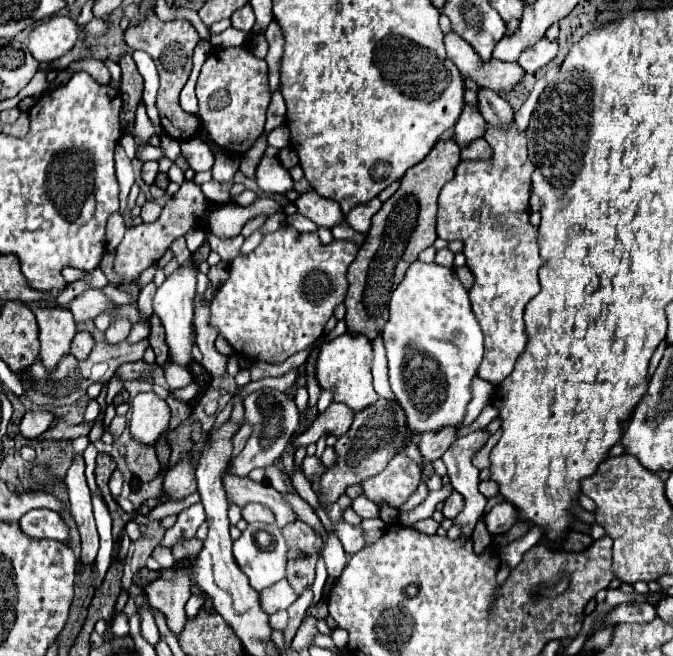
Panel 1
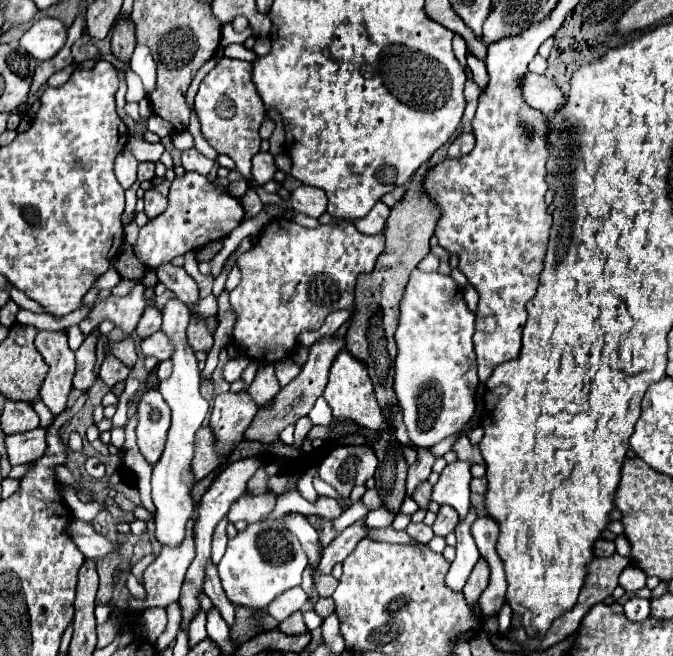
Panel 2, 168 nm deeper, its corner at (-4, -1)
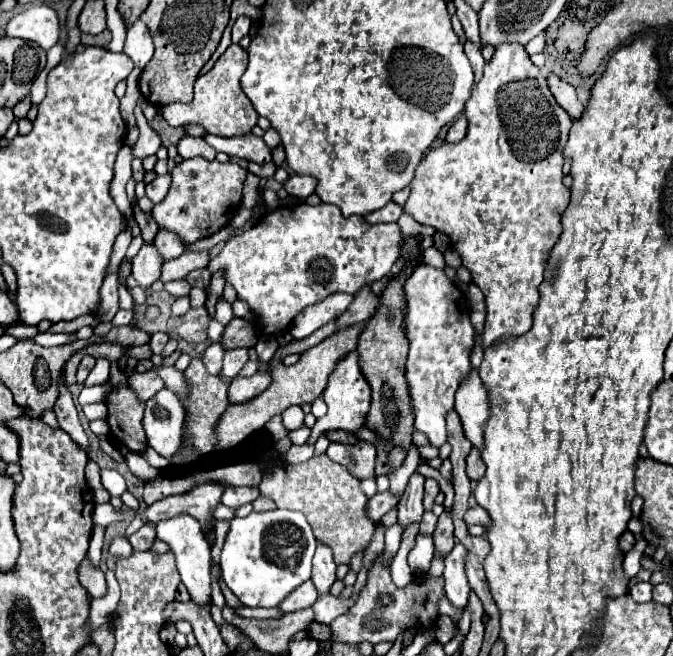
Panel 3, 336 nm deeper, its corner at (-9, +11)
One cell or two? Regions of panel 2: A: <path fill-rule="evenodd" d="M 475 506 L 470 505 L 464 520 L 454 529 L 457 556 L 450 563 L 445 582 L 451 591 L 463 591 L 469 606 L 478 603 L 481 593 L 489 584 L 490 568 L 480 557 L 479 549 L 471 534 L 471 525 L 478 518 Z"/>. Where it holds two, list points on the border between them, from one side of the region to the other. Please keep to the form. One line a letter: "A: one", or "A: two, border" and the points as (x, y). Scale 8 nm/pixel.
A: two, border (479, 556), (470, 573), (462, 590)

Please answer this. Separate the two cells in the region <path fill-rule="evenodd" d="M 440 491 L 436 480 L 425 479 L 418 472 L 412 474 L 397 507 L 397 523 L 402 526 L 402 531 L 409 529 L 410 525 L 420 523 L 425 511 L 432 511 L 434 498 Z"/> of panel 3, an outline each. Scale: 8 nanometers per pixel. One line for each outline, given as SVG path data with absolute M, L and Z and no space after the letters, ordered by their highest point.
M414 472L410 481L401 493L401 500L397 507L397 523L402 526L402 531L409 529L410 525L420 523L424 515L423 489L425 477Z
M432 478L425 479L424 489L423 489L423 506L425 511L432 511L436 495L439 494L440 488L438 482Z

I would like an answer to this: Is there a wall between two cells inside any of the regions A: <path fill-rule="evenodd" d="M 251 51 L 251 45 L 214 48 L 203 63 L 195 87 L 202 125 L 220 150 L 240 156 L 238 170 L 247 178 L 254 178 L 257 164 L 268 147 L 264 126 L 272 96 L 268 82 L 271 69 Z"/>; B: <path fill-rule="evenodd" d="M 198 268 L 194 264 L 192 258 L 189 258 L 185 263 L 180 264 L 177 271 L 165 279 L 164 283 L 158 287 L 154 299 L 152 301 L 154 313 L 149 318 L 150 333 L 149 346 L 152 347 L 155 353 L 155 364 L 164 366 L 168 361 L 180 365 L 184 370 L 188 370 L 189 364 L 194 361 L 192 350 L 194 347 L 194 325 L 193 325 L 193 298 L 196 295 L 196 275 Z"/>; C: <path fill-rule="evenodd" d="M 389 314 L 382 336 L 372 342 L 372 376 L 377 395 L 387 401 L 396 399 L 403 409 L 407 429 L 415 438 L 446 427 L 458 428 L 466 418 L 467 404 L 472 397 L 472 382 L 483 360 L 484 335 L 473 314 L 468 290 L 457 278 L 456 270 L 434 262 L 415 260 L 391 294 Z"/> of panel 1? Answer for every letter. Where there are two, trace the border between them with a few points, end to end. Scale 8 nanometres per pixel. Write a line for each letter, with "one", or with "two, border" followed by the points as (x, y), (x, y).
A: two, border (263, 131), (249, 150), (240, 156)
B: two, border (154, 313), (164, 327), (164, 340), (168, 346), (167, 358), (169, 360)
C: two, border (382, 336), (381, 342), (385, 350), (387, 365), (387, 381), (394, 397)

